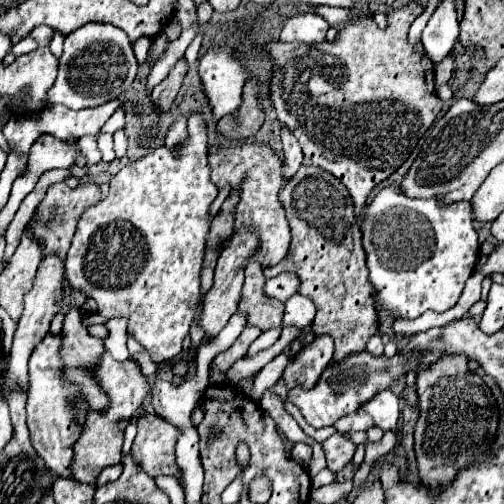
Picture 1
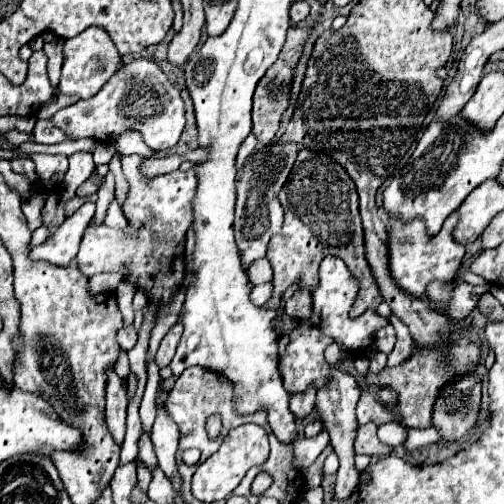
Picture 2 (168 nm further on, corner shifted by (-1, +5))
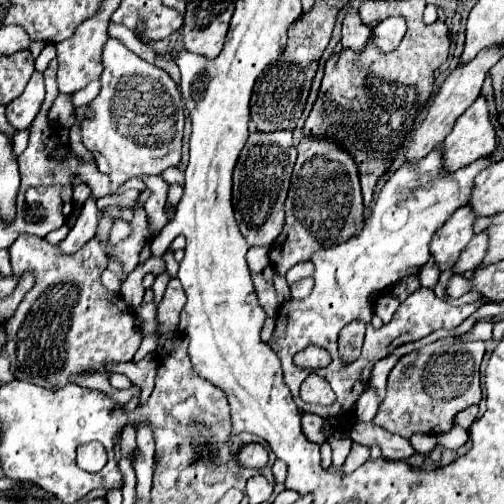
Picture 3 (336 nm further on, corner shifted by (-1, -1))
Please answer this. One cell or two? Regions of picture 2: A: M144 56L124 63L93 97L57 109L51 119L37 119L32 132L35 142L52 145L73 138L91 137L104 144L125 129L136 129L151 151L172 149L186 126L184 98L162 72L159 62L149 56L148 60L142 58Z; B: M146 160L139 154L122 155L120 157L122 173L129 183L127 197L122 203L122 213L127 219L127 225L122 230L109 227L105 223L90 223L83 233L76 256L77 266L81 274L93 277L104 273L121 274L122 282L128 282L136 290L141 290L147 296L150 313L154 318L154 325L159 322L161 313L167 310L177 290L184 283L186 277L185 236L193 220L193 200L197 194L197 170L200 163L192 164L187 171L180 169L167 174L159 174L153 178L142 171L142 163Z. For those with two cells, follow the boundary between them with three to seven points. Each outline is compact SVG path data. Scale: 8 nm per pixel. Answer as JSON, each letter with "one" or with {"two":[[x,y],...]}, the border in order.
{"A":{"two":[[50,119],[53,124],[63,129],[72,138]]},"B":"one"}

